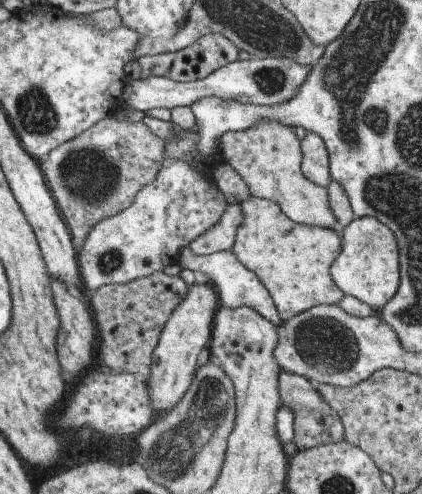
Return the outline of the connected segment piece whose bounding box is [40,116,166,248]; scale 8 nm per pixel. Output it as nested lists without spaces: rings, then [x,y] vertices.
[[[109,116],[40,161],[77,248],[84,245],[98,222],[128,209],[145,186],[158,177],[166,160],[165,145],[145,122],[127,122]]]

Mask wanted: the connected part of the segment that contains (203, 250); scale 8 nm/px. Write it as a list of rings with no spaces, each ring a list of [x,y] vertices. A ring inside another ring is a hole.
[[[242,203],[229,204],[227,212],[221,217],[220,224],[211,226],[209,230],[205,230],[199,238],[195,238],[188,248],[192,248],[194,253],[198,255],[210,255],[219,251],[227,251],[233,248],[239,227],[245,220],[245,213]]]

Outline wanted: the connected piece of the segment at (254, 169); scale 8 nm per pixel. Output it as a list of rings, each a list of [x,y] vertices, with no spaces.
[[[265,121],[247,130],[225,133],[220,144],[223,159],[243,178],[251,196],[278,202],[295,222],[340,229],[324,187],[306,179],[300,170],[303,154],[295,128],[279,121]]]

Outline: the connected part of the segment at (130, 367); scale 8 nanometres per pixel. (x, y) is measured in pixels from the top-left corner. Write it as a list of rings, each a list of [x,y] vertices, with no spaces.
[[[160,272],[125,284],[105,285],[89,293],[89,306],[100,338],[97,360],[113,370],[127,371],[139,376],[140,380],[148,380],[164,326],[189,289],[181,276]]]

